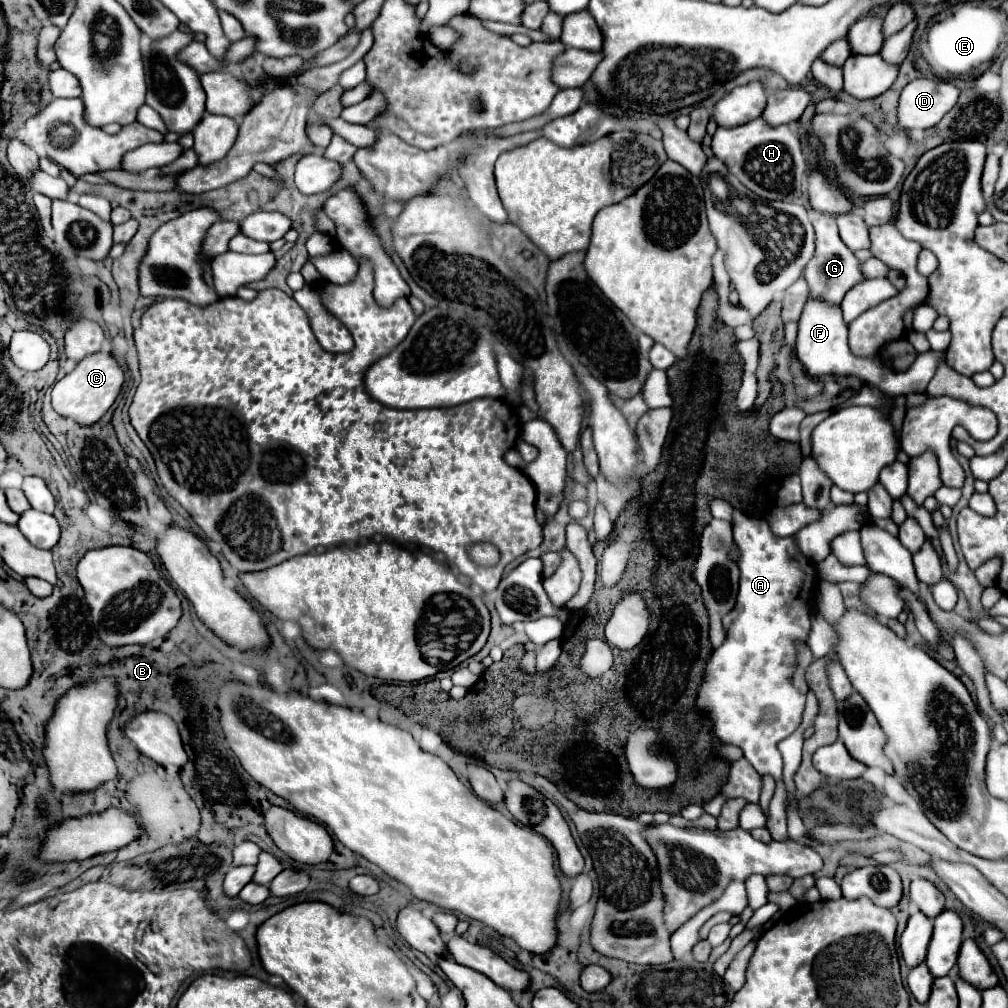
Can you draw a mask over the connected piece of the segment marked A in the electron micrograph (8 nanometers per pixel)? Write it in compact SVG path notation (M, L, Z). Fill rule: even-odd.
M734 511L732 529L734 529L736 547L740 551L740 557L738 557L738 569L740 569L738 601L736 601L734 609L728 615L724 615L724 619L722 619L724 631L726 631L726 641L722 643L722 647L712 651L710 663L704 673L704 683L700 685L700 691L698 691L696 707L700 711L708 713L710 723L712 723L712 731L720 741L740 747L744 751L744 757L750 761L750 765L758 773L774 775L776 790L769 804L766 827L773 840L782 841L787 838L787 791L784 791L784 783L782 783L782 757L780 757L776 745L778 745L778 741L792 735L802 721L806 697L800 695L792 687L790 675L794 673L794 665L796 665L794 641L804 641L810 631L806 603L808 603L808 597L816 589L818 575L814 569L814 563L796 549L794 537L786 537L786 539L776 537L764 519L746 517L742 511Z

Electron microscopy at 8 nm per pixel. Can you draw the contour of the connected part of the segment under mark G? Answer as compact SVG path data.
M818 213L814 217L814 221L812 221L812 225L816 229L816 253L814 253L814 257L810 259L810 263L804 269L804 277L808 281L810 295L816 297L816 299L840 303L844 299L846 291L864 279L862 273L860 273L860 261L842 243L842 239L838 235L838 227L836 227L836 219L834 217Z

